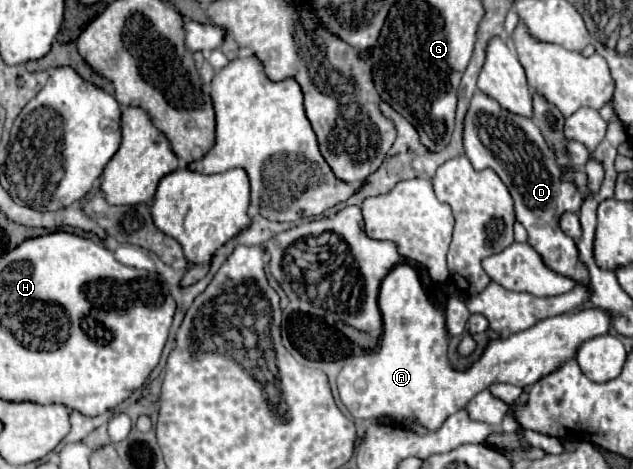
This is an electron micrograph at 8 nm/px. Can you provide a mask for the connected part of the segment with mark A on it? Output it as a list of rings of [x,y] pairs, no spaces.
[[[400,263],[398,267],[386,275],[378,295],[384,319],[380,349],[346,359],[346,365],[338,373],[340,399],[352,417],[358,419],[388,417],[396,423],[414,419],[414,423],[430,433],[438,431],[450,415],[464,409],[490,383],[534,385],[566,361],[576,359],[576,351],[584,341],[608,333],[612,325],[610,313],[598,307],[550,317],[508,339],[490,341],[482,357],[468,371],[460,373],[448,365],[448,333],[442,311],[428,299],[418,271],[410,269],[410,263]]]

